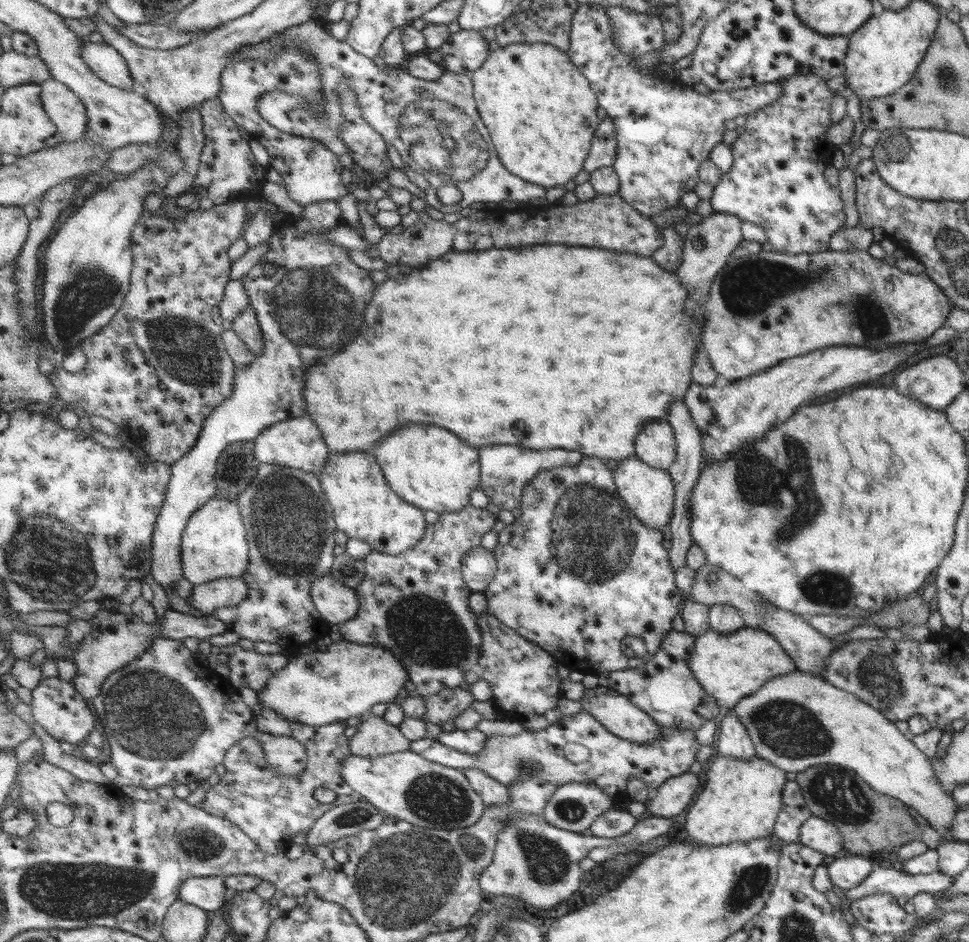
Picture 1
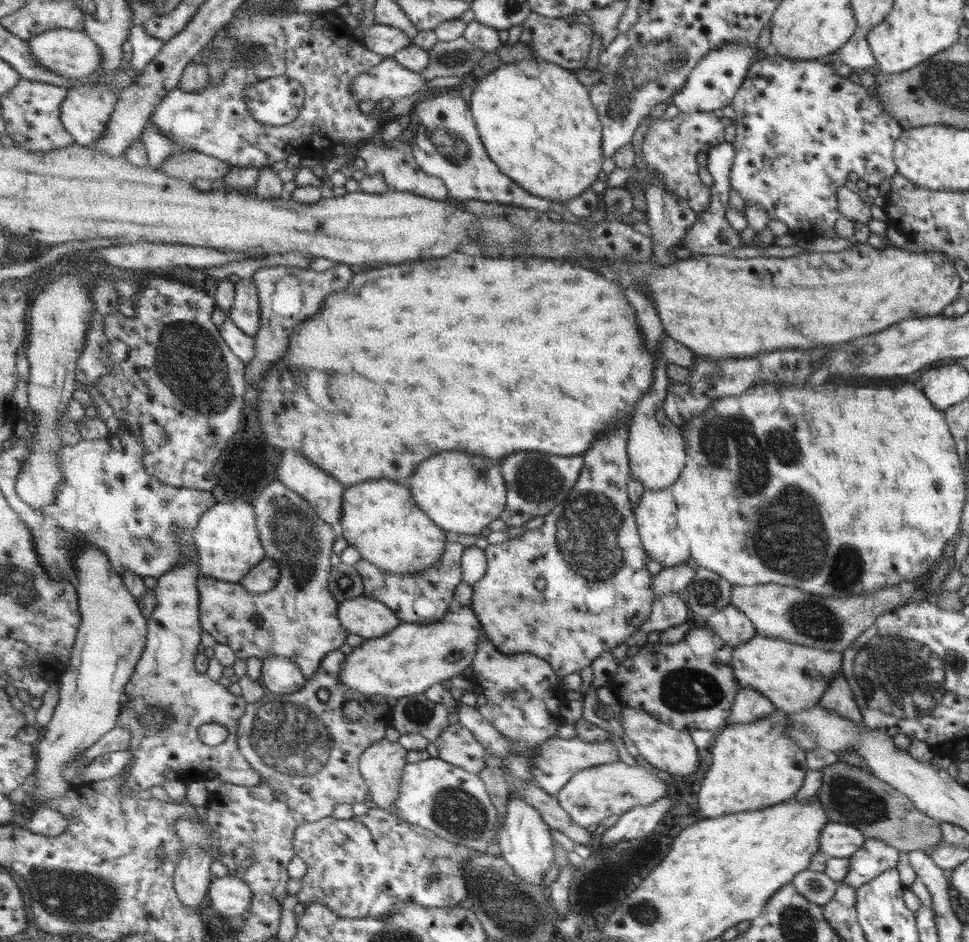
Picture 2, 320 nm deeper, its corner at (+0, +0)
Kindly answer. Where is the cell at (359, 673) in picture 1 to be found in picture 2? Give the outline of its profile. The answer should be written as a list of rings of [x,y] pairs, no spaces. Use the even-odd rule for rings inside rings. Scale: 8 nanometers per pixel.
[[[455,604],[451,610],[446,612],[446,615],[441,618],[441,620],[434,620],[432,623],[401,623],[395,630],[391,631],[390,634],[385,636],[381,636],[379,638],[365,638],[364,642],[352,649],[352,652],[345,656],[345,663],[343,663],[342,669],[342,681],[350,686],[352,689],[356,691],[362,692],[367,696],[373,695],[383,695],[386,697],[393,698],[401,698],[402,696],[413,696],[423,694],[423,692],[427,692],[433,684],[439,684],[441,682],[445,682],[445,680],[449,680],[449,678],[453,678],[453,676],[461,675],[461,672],[465,670],[465,668],[472,667],[473,661],[475,661],[475,655],[478,654],[478,650],[480,647],[480,636],[484,636],[486,631],[482,628],[482,622],[480,621],[479,616],[476,616],[475,609],[471,605],[459,605]]]

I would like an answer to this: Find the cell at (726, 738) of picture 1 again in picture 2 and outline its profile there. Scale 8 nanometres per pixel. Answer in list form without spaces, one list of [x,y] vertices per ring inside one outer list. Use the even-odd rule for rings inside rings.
[[[743,687],[734,696],[728,723],[745,724],[755,719],[762,719],[773,709],[774,706],[767,697],[752,688]]]

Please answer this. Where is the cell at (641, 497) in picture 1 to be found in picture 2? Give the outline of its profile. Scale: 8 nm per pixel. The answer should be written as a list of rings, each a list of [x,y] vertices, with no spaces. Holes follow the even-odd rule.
[[[670,488],[665,490],[646,489],[640,504],[635,508],[634,514],[644,547],[653,560],[669,568],[676,566],[676,564],[693,561],[690,540],[679,527],[678,503],[675,500],[674,492]]]

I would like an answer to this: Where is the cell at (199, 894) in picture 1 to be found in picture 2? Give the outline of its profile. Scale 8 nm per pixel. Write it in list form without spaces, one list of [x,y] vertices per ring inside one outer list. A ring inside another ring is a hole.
[[[230,875],[214,879],[208,896],[212,907],[227,918],[241,917],[251,909],[253,903],[253,891],[250,886]]]

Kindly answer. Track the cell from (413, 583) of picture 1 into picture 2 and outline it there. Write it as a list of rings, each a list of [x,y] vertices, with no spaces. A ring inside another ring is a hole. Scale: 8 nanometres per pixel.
[[[457,542],[446,544],[446,554],[425,572],[395,574],[375,566],[371,561],[361,558],[355,565],[364,580],[364,594],[383,601],[392,608],[403,623],[432,623],[441,620],[446,612],[456,604],[456,588],[464,581],[462,556],[467,547]]]

